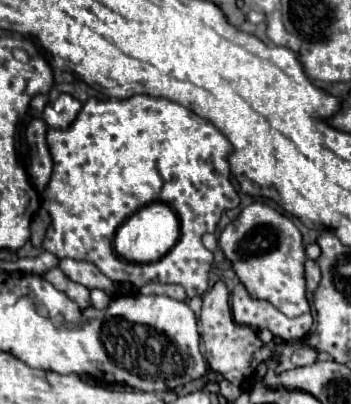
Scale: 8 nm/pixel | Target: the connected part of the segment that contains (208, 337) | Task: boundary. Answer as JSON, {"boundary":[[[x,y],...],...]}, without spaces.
{"boundary":[[[218,281],[206,295],[202,301],[202,313],[200,313],[200,329],[202,329],[202,341],[204,341],[204,355],[208,359],[208,365],[212,371],[220,373],[224,379],[228,379],[234,385],[242,385],[244,379],[252,377],[256,367],[266,361],[274,349],[274,345],[278,345],[280,341],[274,339],[270,345],[264,345],[258,335],[250,329],[250,327],[242,327],[236,325],[232,319],[232,311],[230,311],[230,303],[228,303],[230,295],[228,289],[222,281]]]}

